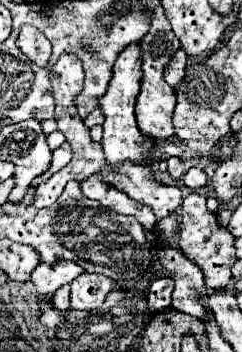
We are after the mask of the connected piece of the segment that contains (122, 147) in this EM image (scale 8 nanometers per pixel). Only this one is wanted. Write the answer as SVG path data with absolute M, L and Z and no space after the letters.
M131 43L123 53L119 53L119 57L115 61L115 67L113 67L111 83L107 87L107 93L99 99L99 107L105 115L101 143L103 143L105 159L113 169L119 167L125 159L135 163L135 165L149 167L151 165L151 159L149 159L151 149L159 149L159 141L145 135L135 123L133 107L135 107L137 93L139 93L139 45Z

